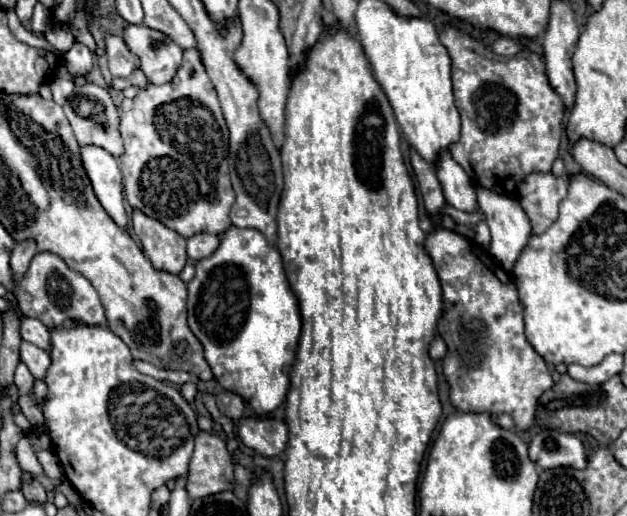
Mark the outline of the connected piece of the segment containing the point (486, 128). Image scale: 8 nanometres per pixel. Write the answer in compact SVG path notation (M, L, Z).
M443 28L439 38L451 56L455 106L461 114L461 140L451 146L449 152L477 186L487 186L503 196L515 198L521 180L525 180L533 172L551 172L551 166L559 154L565 108L561 98L547 82L545 64L537 54L529 50L517 52L515 56L491 54L483 44L467 38L467 34L455 28Z

